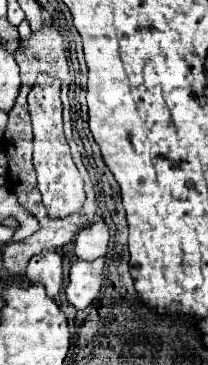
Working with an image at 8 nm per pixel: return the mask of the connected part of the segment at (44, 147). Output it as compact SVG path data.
M38 74L30 94L28 94L28 112L34 126L34 168L38 190L42 192L42 204L46 206L50 218L64 218L78 212L84 204L84 188L78 168L72 162L70 146L62 130L62 101L60 98L61 82L48 76Z

